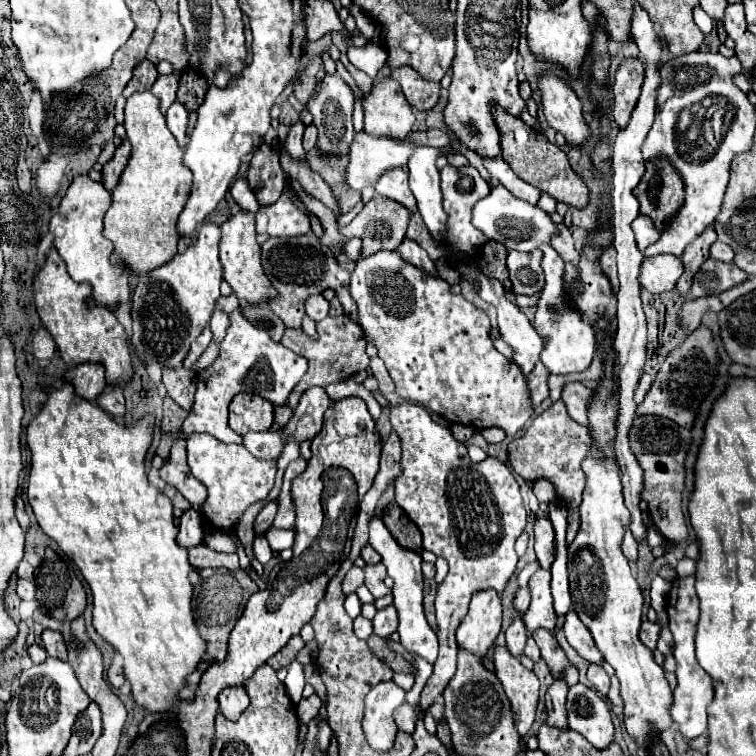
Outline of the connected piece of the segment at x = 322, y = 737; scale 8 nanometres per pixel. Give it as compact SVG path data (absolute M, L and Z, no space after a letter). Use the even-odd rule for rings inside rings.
M319 723L319 733L317 733L317 743L321 743L321 749L323 751L327 751L327 747L329 747L329 739L331 739L331 727L327 725L327 723Z

